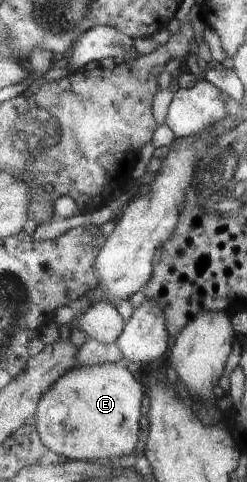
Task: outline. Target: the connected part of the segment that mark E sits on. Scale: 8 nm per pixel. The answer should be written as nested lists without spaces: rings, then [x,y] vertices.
[[[126,362],[77,365],[39,402],[37,425],[43,442],[69,460],[115,460],[136,454],[143,402],[148,396],[143,385],[136,368]]]

